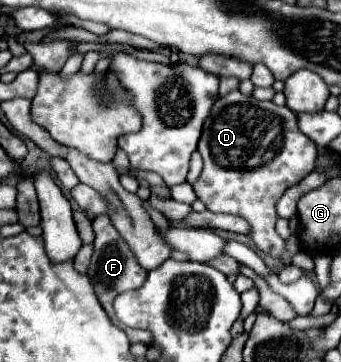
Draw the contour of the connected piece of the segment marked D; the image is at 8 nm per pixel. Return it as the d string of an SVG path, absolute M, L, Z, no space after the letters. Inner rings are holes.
M229 92L215 100L199 140L203 172L193 184L207 210L245 218L253 232L251 238L263 252L281 258L285 240L275 232L275 204L283 192L299 184L315 170L317 146L299 130L297 116L287 106L259 102L241 92Z

